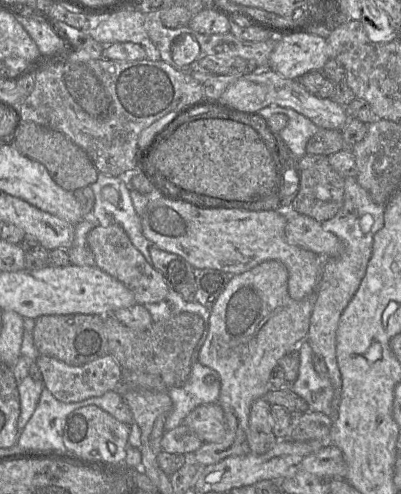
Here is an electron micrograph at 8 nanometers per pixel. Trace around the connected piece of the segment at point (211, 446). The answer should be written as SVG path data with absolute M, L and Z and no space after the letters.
M276 260L262 262L249 271L231 277L210 309L208 335L198 355L202 365L214 369L219 374L221 387L218 404L224 410L226 432L220 442L203 443L192 455L187 455L192 461L205 467L229 456L244 456L250 453L247 429L251 405L269 391L269 378L279 360L306 339L316 299L316 291L302 300L292 299L288 293L288 270Z

